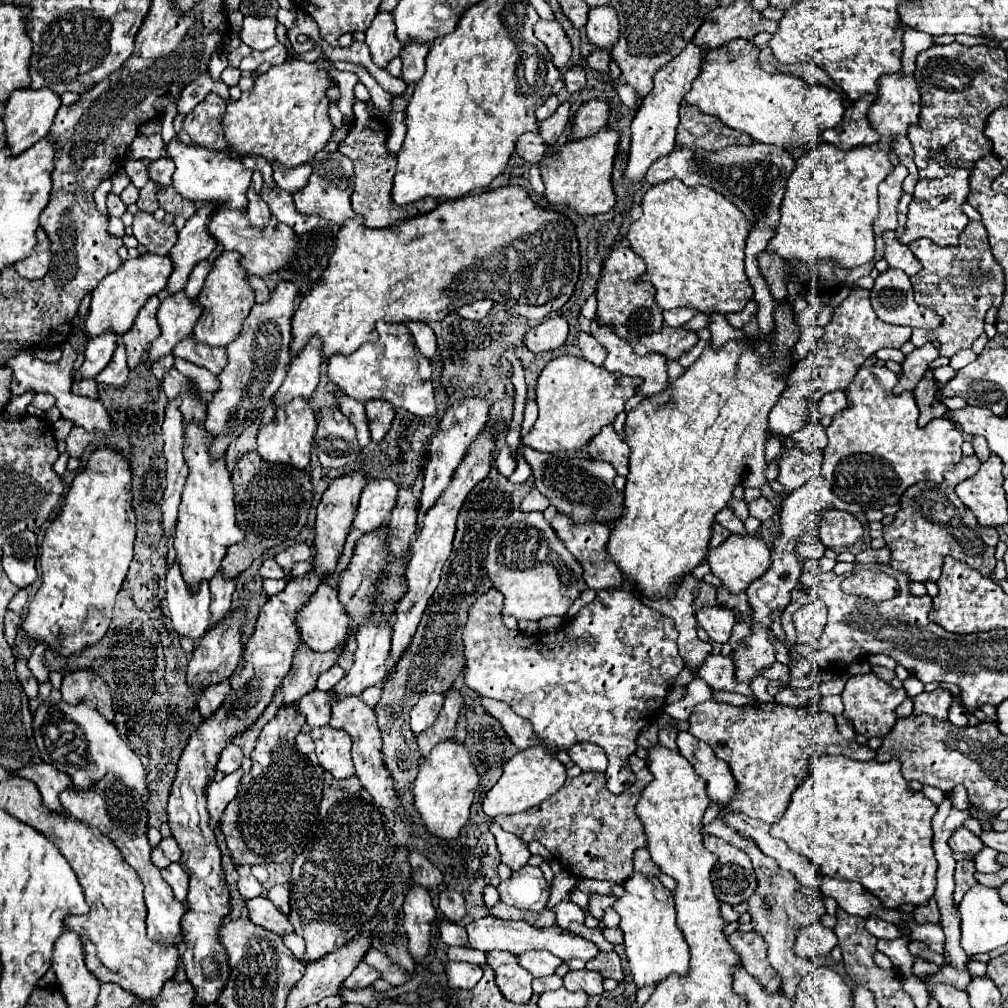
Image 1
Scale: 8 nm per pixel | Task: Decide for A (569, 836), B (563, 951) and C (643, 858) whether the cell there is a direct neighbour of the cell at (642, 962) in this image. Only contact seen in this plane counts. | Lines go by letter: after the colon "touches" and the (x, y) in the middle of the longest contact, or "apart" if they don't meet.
A: touches (628, 876)
B: apart
C: touches (645, 873)

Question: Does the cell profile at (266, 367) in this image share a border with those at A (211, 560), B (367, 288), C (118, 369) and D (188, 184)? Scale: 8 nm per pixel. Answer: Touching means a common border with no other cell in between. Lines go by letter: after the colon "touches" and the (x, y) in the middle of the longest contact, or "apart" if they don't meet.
A: touches (209, 436)
B: touches (291, 327)
C: apart
D: apart

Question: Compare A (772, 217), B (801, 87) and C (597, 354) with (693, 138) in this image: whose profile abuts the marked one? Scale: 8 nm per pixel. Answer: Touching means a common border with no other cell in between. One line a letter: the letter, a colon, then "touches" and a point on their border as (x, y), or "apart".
A: touches (714, 150)
B: touches (720, 120)
C: apart

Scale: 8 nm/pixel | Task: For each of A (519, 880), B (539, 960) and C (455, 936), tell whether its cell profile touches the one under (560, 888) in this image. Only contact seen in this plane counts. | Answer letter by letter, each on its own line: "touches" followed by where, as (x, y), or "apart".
A: touches (549, 897)
B: apart
C: apart

